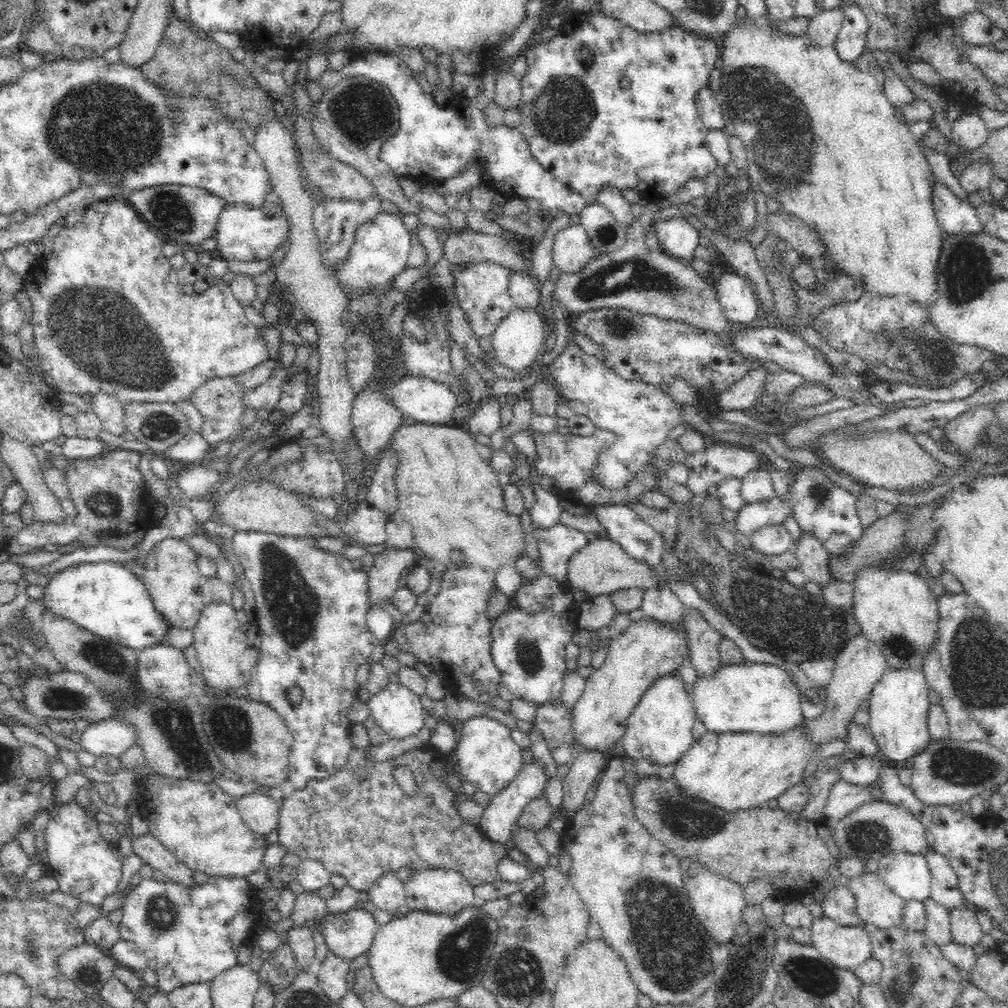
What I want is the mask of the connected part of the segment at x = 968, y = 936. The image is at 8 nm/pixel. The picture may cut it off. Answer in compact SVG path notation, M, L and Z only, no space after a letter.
M963 905L959 909L950 911L949 921L952 927L954 943L974 948L982 942L982 928L978 923L978 916L968 905Z

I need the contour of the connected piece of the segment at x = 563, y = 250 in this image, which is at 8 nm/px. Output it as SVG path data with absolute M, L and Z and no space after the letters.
M580 224L559 230L551 238L550 260L556 279L578 274L595 256L594 247Z

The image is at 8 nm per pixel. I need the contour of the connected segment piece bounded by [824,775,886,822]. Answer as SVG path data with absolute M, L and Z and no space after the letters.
M880 775L870 784L852 784L844 780L832 788L826 801L824 815L840 822L872 802L886 802L884 781Z

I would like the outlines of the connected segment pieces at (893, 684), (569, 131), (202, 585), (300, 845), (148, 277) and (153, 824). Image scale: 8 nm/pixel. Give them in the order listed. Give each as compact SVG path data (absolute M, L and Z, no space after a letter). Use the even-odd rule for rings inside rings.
M886 668L876 679L868 696L869 705L863 721L865 731L875 746L872 757L880 761L881 772L887 768L896 769L911 763L930 742L926 724L928 686L922 671L894 670Z
M593 10L574 11L564 20L553 38L541 43L538 42L535 46L527 46L527 49L521 51L524 60L526 60L526 72L518 80L520 96L515 106L516 112L518 112L516 130L528 145L532 156L572 192L581 194L589 205L594 204L602 190L605 189L620 192L636 190L642 200L652 203L658 203L664 201L664 198L670 197L680 199L688 182L694 179L704 179L718 164L705 141L709 129L698 114L696 94L711 84L710 72L716 68L716 62L721 57L719 43L721 43L720 39L692 33L691 30L676 22L662 30L644 32L634 30L625 22L600 12Z
M168 538L147 554L144 574L140 576L154 610L164 619L168 629L193 630L203 611L210 605L229 604L231 592L227 583L206 578L199 571L198 557L179 539Z
M428 741L420 748L410 748L398 756L392 756L388 760L374 760L372 758L372 748L368 746L353 746L348 753L346 762L328 778L323 778L319 782L310 781L304 788L294 789L290 792L288 797L281 800L281 810L279 812L279 822L276 828L276 844L282 848L284 855L292 854L296 856L300 861L303 859L311 859L324 865L326 871L332 875L342 875L346 877L348 886L352 886L356 891L369 892L376 882L385 875L396 874L401 868L408 868L411 872L422 871L427 869L445 869L452 870L457 874L462 875L466 881L470 884L470 887L481 886L488 882L493 882L498 878L497 866L499 861L506 856L506 846L500 846L498 844L492 844L486 839L486 836L481 832L479 826L469 824L464 818L461 818L459 814L458 799L456 799L455 790L452 790L452 780L456 780L456 761L454 754L449 754L440 751L436 748L432 741ZM396 770L408 770L412 774L412 782L414 782L414 792L412 794L406 794L400 786L400 782L396 780Z
M125 200L100 201L88 206L88 215L75 223L62 222L61 229L55 236L52 252L39 257L34 269L24 278L23 290L26 291L33 308L32 324L32 359L44 369L44 374L56 381L56 389L64 393L82 396L94 392L104 392L114 396L120 403L156 402L172 403L186 401L198 386L216 378L234 377L255 368L269 359L268 350L262 338L263 330L252 325L244 314L242 303L234 296L231 286L224 281L216 281L200 293L186 294L183 284L177 277L177 270L170 264L170 259L162 252L165 238L142 218L142 215Z
M148 774L140 778L137 784L137 815L146 820L148 836L168 850L179 862L198 874L208 877L240 879L248 878L262 868L266 841L262 835L252 833L241 818L236 798L228 795L218 785L176 780L158 774Z

